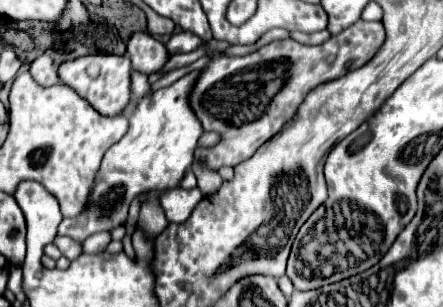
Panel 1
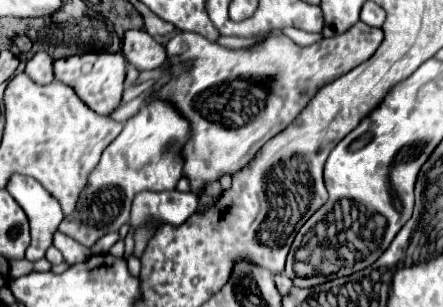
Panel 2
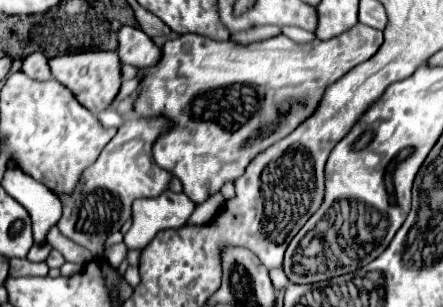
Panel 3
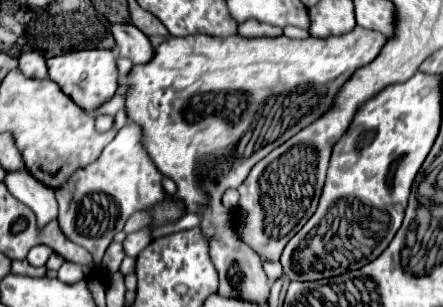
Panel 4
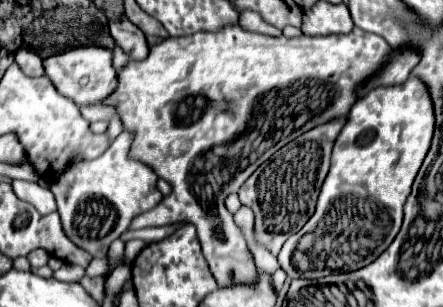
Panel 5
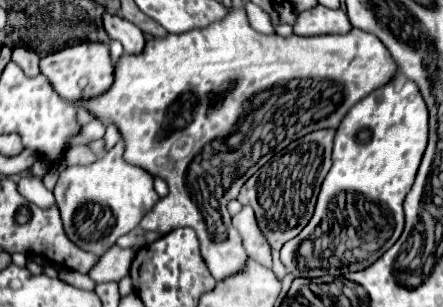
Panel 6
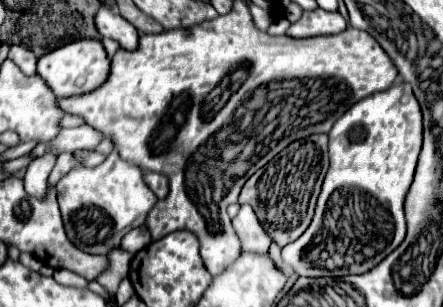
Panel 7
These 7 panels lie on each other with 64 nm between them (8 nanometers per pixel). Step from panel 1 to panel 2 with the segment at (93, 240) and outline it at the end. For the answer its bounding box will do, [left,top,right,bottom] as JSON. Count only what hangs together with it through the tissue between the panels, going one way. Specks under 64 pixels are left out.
[91,232,120,254]

